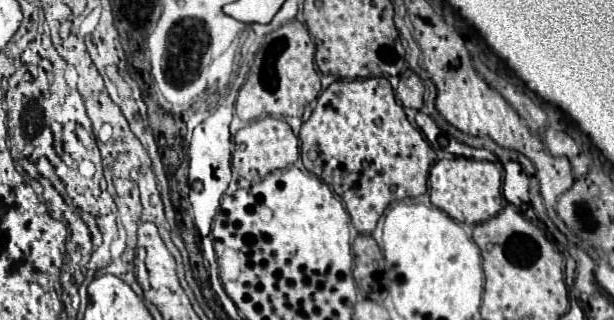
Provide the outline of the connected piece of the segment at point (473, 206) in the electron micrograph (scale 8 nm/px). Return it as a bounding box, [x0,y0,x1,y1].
[430,156,502,222]

